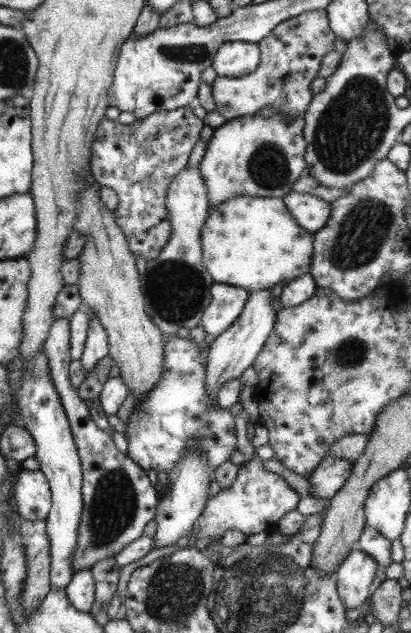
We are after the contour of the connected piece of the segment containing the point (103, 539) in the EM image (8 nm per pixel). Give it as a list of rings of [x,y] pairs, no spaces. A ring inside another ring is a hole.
[[[56,318],[44,341],[48,376],[58,393],[61,407],[81,462],[81,499],[83,509],[78,525],[76,547],[70,557],[72,572],[90,570],[94,562],[114,558],[126,544],[142,536],[142,528],[155,513],[158,489],[148,481],[144,471],[126,454],[120,452],[111,435],[100,430],[89,417],[88,408],[69,381],[69,328],[67,318]]]

